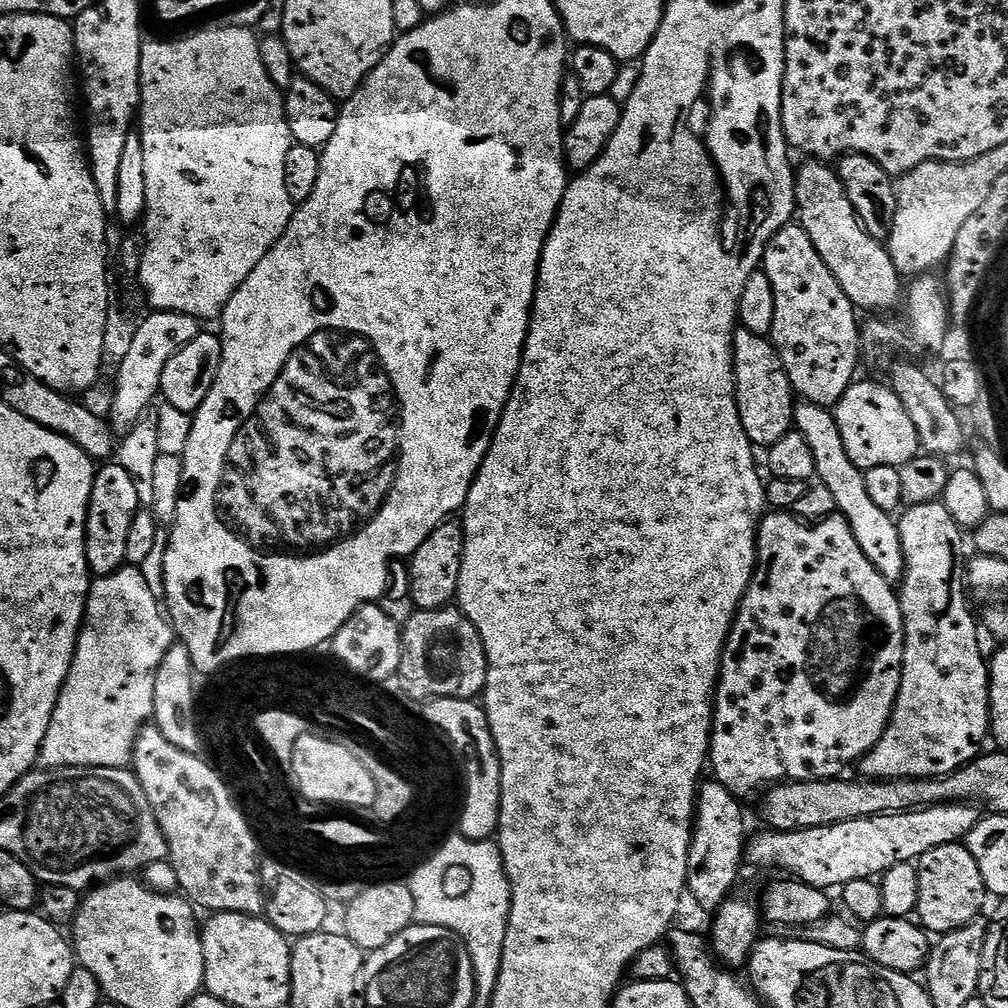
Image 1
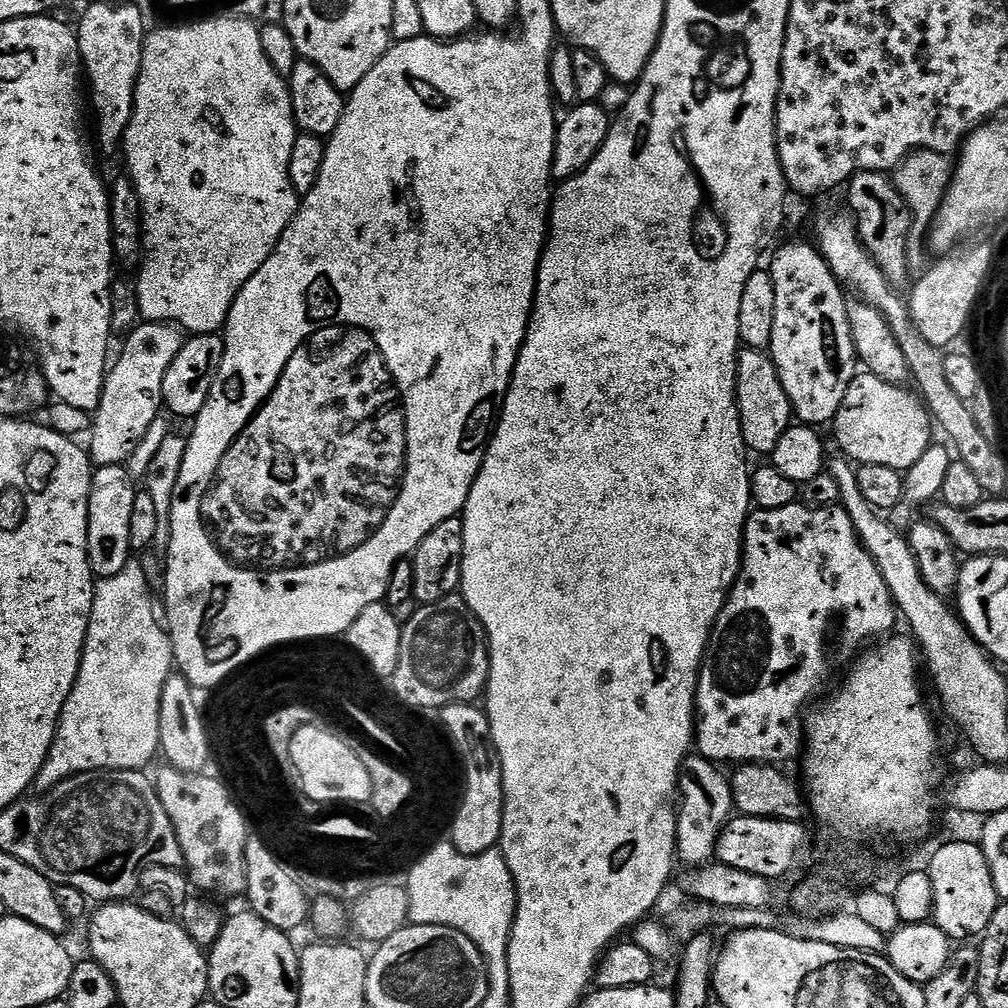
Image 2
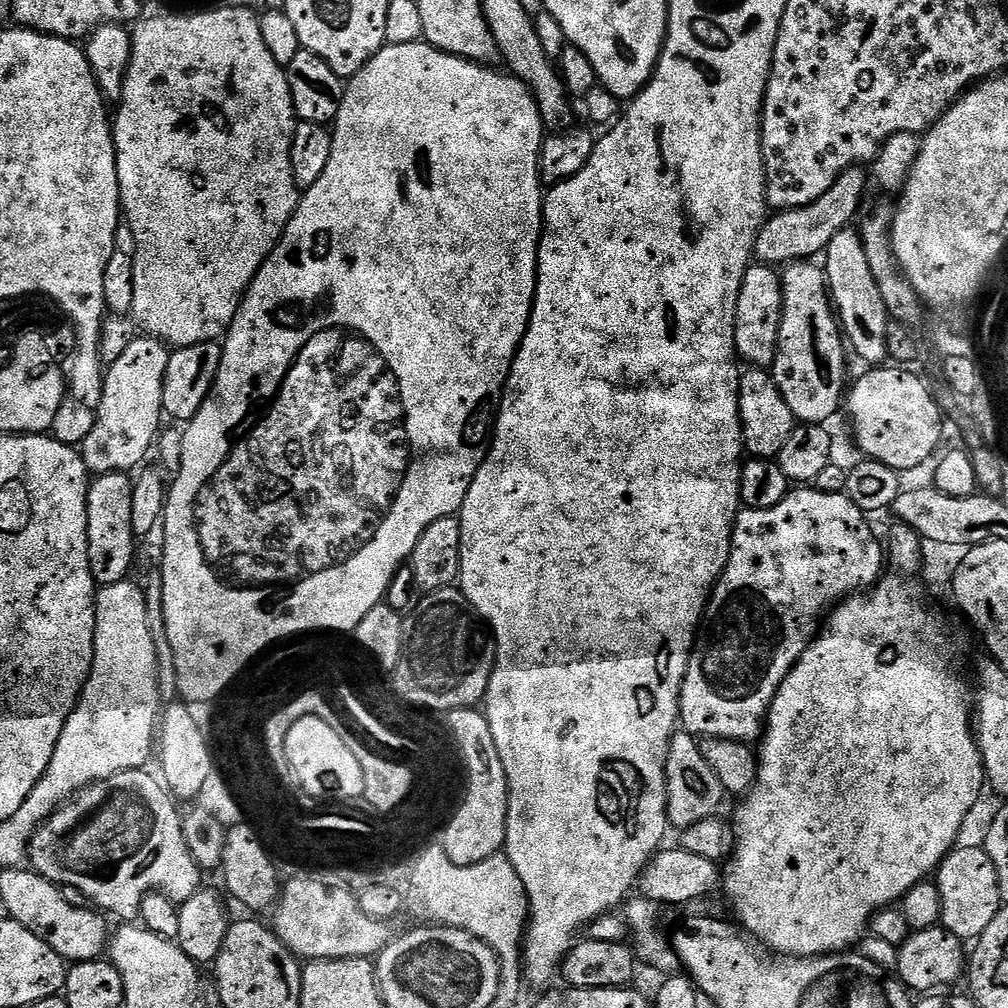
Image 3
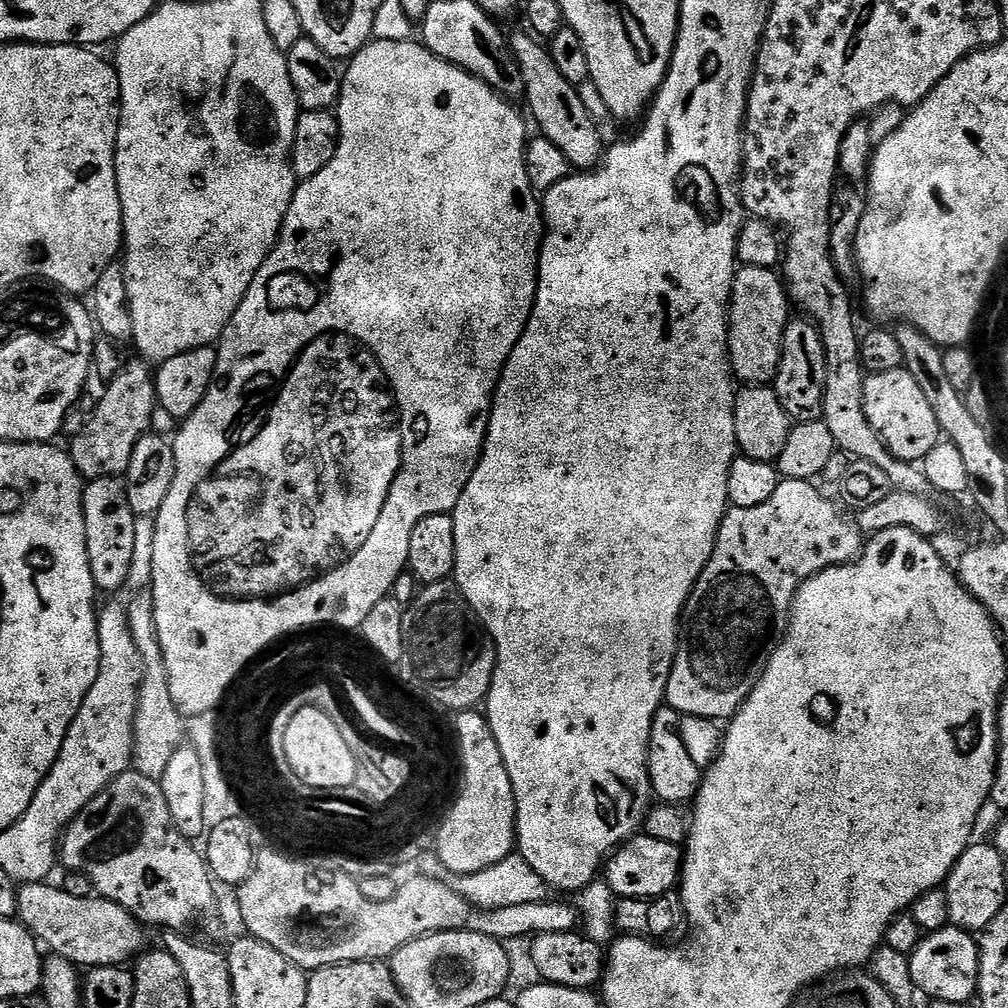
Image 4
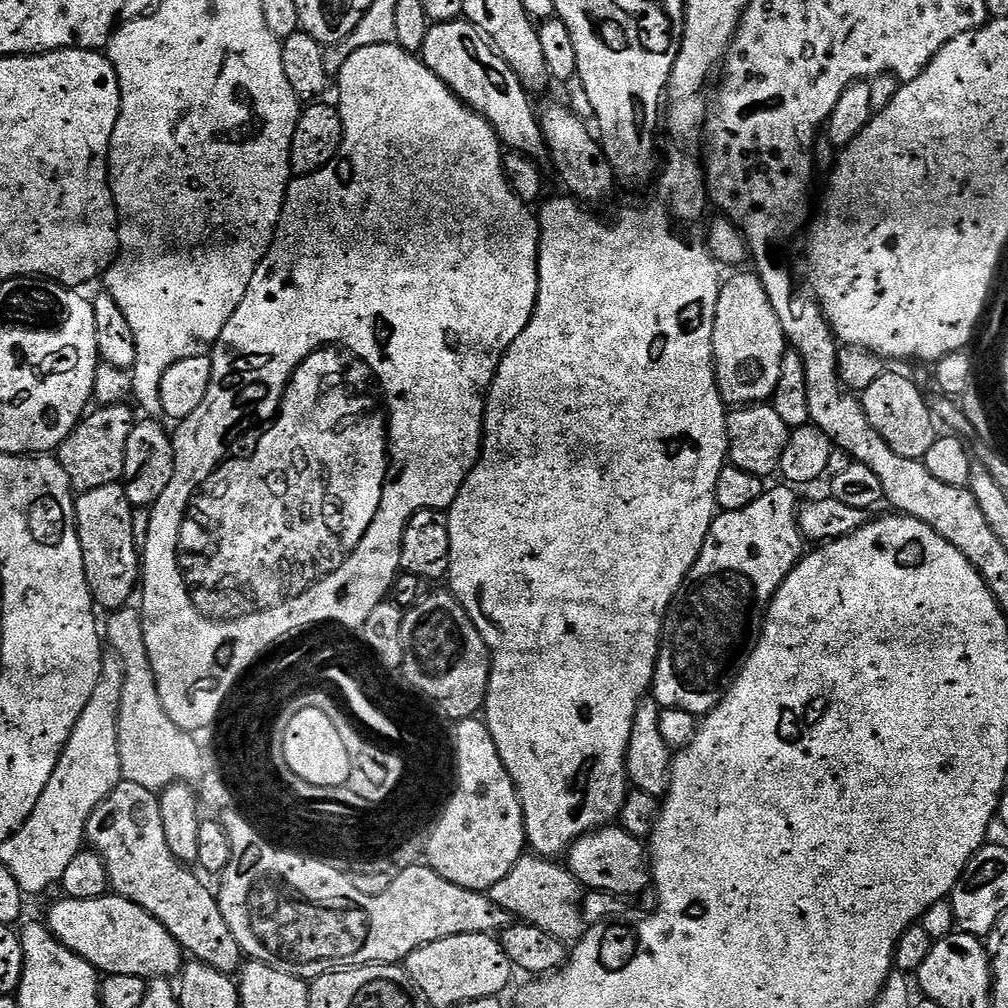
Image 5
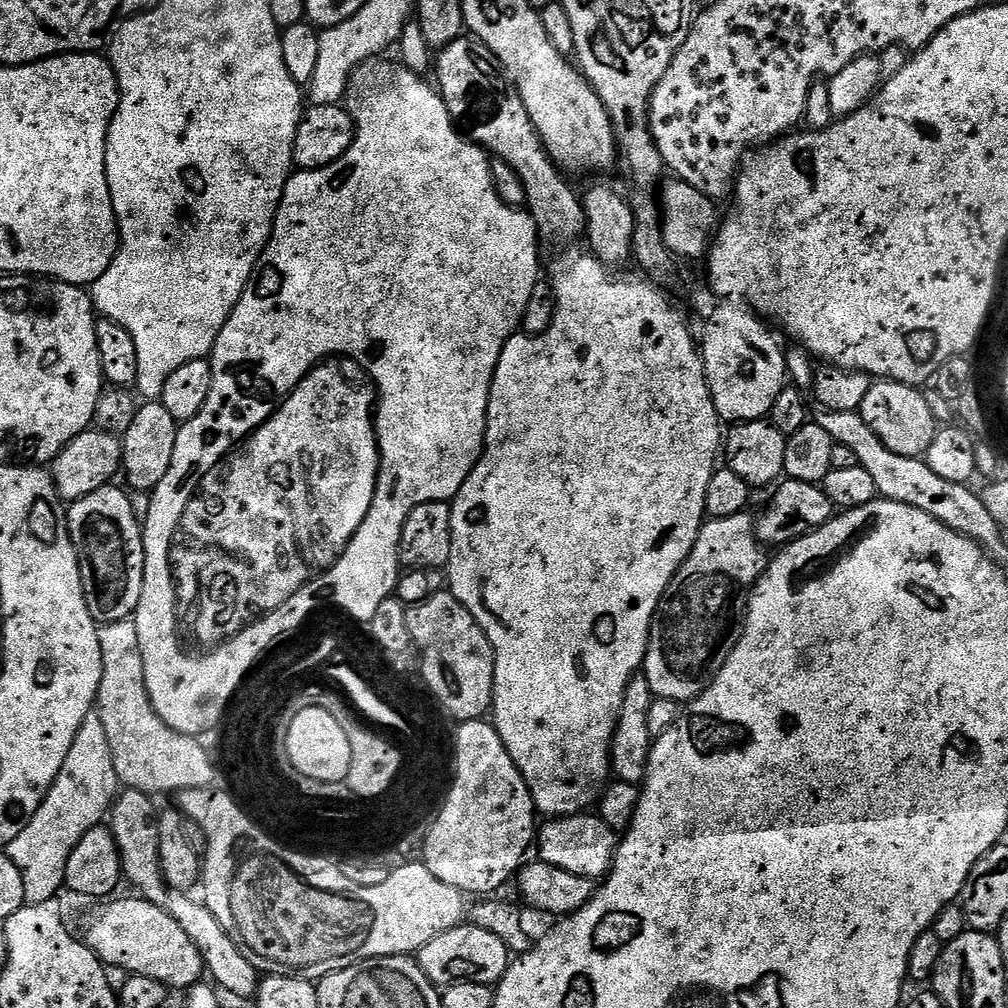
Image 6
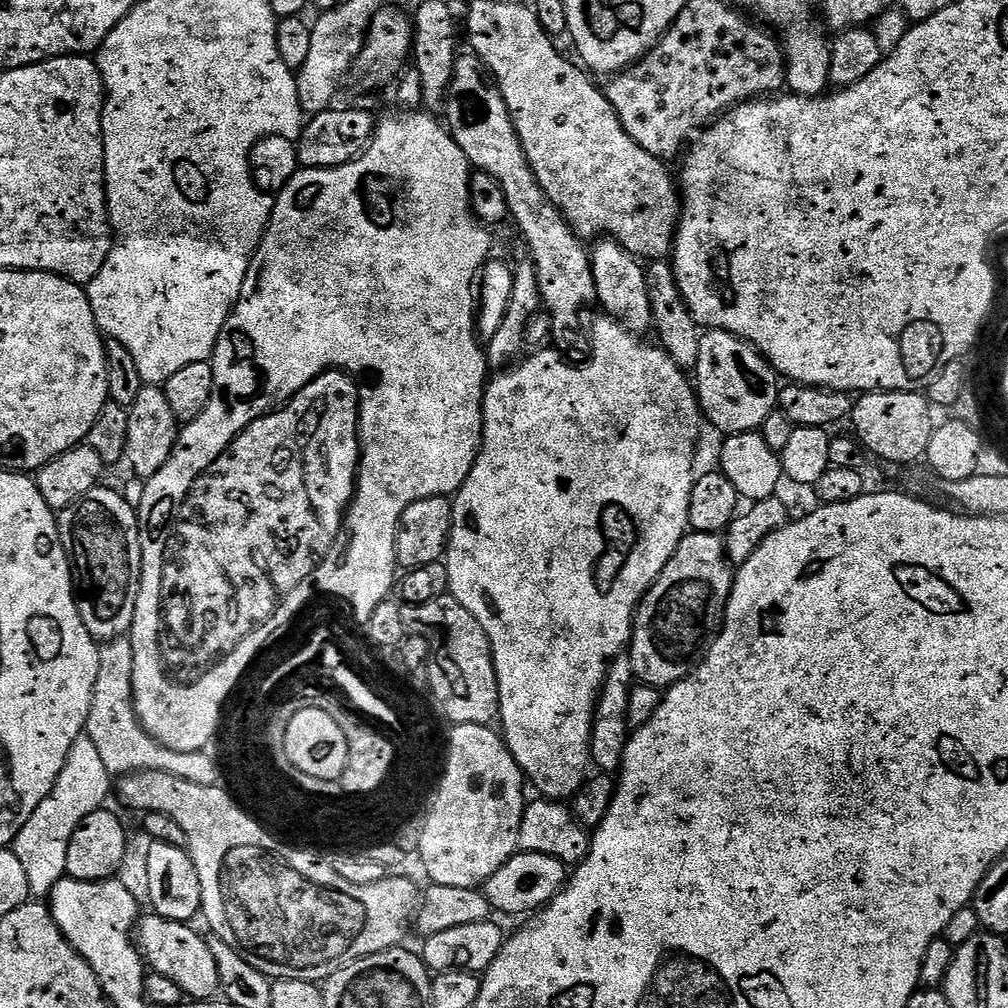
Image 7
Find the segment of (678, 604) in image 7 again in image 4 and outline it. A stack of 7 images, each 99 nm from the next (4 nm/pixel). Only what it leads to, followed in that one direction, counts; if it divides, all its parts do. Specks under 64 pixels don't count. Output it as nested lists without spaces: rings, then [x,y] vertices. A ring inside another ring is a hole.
[[[781,479],[778,490],[774,490],[770,502],[762,502],[762,506],[750,506],[749,508],[729,507],[728,511],[725,512],[724,521],[721,522],[718,530],[714,554],[710,558],[706,570],[700,575],[700,581],[694,586],[694,590],[688,599],[688,607],[684,609],[682,617],[684,633],[681,635],[680,644],[676,648],[674,666],[670,670],[670,678],[668,679],[667,707],[679,712],[681,717],[697,716],[717,722],[731,721],[732,717],[743,706],[745,700],[748,699],[748,695],[752,693],[752,688],[756,685],[759,676],[766,670],[769,655],[775,652],[777,644],[784,639],[784,635],[788,632],[788,621],[792,619],[792,608],[800,587],[812,576],[817,576],[824,568],[835,568],[837,564],[851,564],[864,551],[866,536],[856,525],[855,515],[849,514],[847,516],[830,497],[823,496],[815,488],[816,486],[811,480]]]

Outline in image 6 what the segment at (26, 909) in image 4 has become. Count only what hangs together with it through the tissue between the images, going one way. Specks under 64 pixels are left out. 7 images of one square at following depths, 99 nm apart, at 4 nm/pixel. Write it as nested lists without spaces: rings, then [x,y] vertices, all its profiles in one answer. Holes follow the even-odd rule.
[[[109,899],[101,903],[96,917],[82,933],[82,939],[88,949],[109,969],[121,968],[124,974],[158,978],[169,990],[187,990],[205,979],[206,969],[198,946],[190,942],[190,934],[149,900]]]

